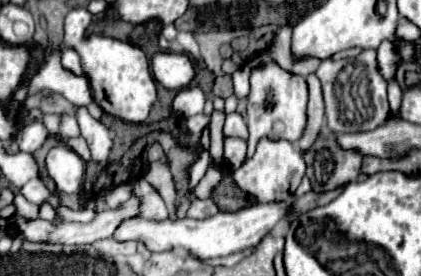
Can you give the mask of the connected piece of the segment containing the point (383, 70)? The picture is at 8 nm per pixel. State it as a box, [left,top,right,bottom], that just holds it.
[377,41,399,81]

